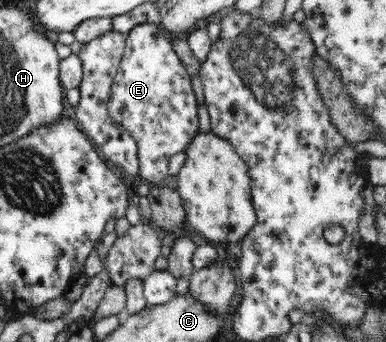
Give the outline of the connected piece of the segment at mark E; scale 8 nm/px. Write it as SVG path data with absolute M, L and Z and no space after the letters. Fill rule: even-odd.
M142 23L126 36L123 57L113 77L107 112L111 120L129 131L136 140L139 175L152 185L168 177L169 159L184 151L199 133L198 103L191 86L191 75L181 63L172 41L165 38L158 24Z

